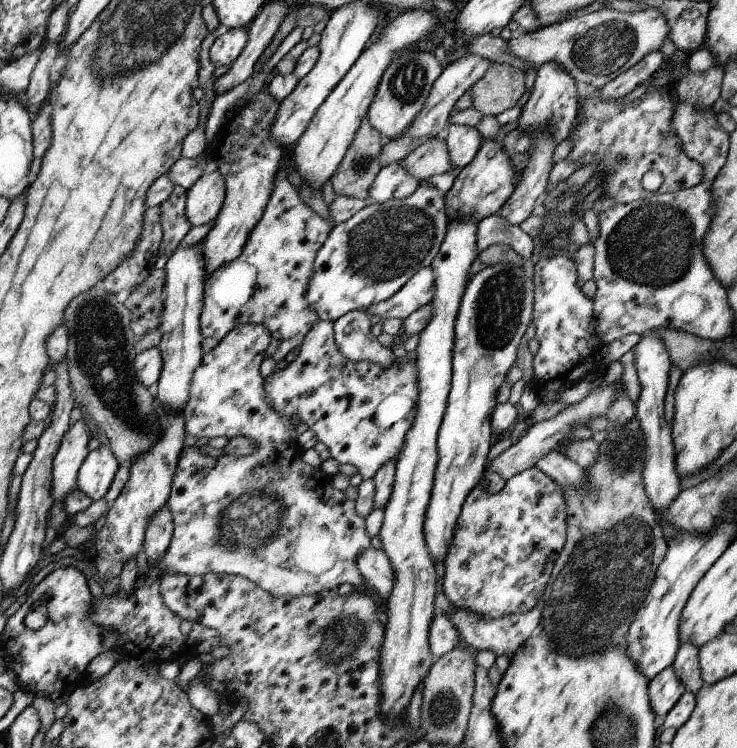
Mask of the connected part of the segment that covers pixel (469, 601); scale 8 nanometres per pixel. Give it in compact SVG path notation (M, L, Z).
M537 466L512 476L495 494L488 492L483 478L466 497L457 518L453 541L443 560L445 574L440 580L443 592L456 609L488 620L530 612L543 598L555 560L566 539L567 510L563 490Z

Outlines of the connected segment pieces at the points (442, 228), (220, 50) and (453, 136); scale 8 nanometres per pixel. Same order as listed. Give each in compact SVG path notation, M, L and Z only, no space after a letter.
M433 186L418 187L416 192L412 196L402 200L392 199L382 204L368 204L362 210L359 210L352 218L349 218L346 222L335 225L330 231L328 238L324 241L324 244L318 249L316 258L314 259L313 271L311 279L308 280L308 286L304 295L308 308L312 309L314 315L320 321L334 322L340 317L343 317L347 312L368 309L372 305L379 302L388 300L393 294L396 294L418 272L421 268L430 267L434 258L441 249L441 244L445 239L449 220L445 208L445 195L440 189Z
M242 28L230 29L225 35L215 39L210 49L210 60L215 67L228 66L246 50L248 32Z
M449 124L443 134L454 168L463 169L472 162L482 145L483 136L476 127Z

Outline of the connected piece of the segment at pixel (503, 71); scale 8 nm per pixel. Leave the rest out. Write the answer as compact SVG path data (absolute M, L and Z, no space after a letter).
M494 64L488 67L470 88L473 107L484 116L496 117L508 108L514 108L525 90L524 74L510 65Z

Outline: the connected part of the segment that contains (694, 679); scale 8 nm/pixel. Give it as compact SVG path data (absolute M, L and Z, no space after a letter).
M682 643L671 667L689 693L696 695L704 686L699 663L699 650L696 645Z

